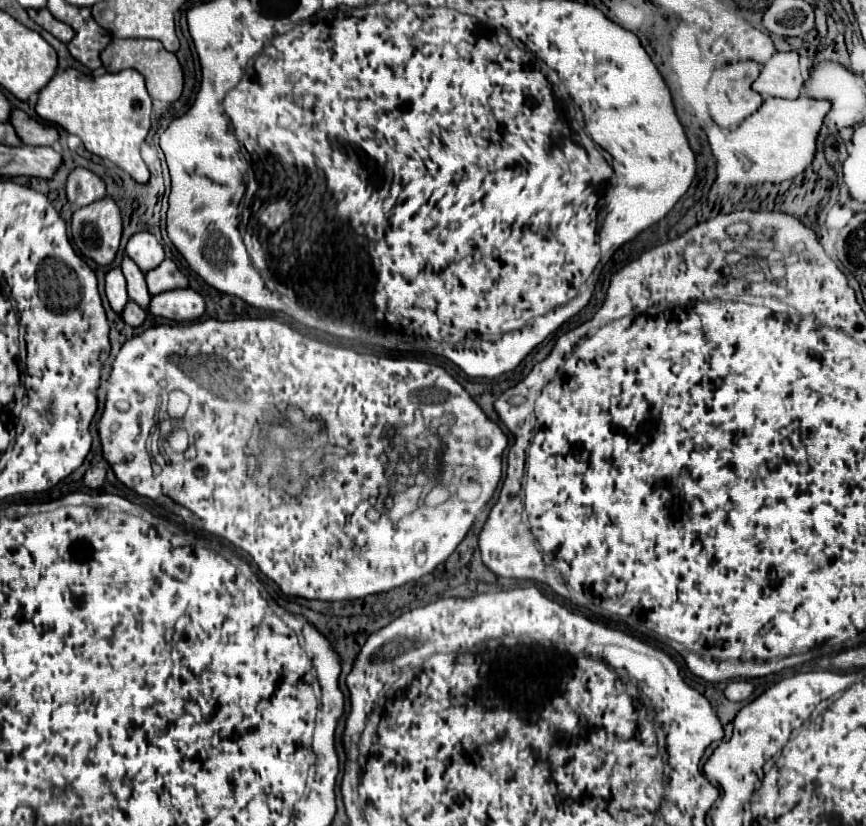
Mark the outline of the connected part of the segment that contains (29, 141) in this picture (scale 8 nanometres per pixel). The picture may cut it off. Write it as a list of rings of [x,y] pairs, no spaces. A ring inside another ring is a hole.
[[[13,109],[11,125],[15,127],[19,139],[25,145],[51,147],[53,143],[59,141],[59,133],[57,133],[55,125],[51,125],[47,121],[41,121],[41,119],[33,119],[25,111],[21,111],[21,109]]]

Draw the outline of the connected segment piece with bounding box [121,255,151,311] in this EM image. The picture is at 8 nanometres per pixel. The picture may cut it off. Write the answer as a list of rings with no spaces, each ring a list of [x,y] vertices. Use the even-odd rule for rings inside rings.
[[[125,255],[125,259],[123,259],[121,269],[123,269],[123,275],[125,275],[125,279],[127,279],[129,299],[135,301],[141,309],[149,311],[149,299],[151,299],[151,295],[149,295],[149,289],[145,287],[145,275],[141,273],[141,269],[139,269],[127,255]]]

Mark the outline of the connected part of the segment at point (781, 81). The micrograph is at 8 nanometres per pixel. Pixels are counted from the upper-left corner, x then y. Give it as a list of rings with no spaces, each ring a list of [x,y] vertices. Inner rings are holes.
[[[795,51],[775,53],[761,69],[761,75],[753,83],[753,91],[767,97],[797,99],[803,85],[799,55]]]

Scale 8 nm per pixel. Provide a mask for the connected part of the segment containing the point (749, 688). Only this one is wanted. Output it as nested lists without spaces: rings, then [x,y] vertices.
[[[737,679],[737,681],[731,681],[727,687],[725,687],[725,697],[729,701],[745,701],[749,695],[753,693],[753,685],[745,679]]]

